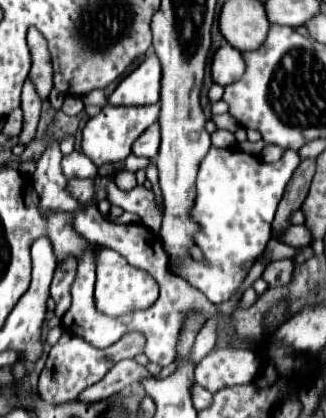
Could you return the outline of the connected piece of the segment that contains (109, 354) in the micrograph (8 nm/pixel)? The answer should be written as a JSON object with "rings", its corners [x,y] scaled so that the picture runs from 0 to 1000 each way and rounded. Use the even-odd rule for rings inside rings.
{"rings":[[[196,794],[190,809],[178,813],[178,823],[156,833],[135,885],[123,895],[123,909],[117,909],[123,947],[147,962],[227,957],[227,952],[245,947],[252,933],[307,914],[356,866],[368,866],[380,856],[411,856],[411,852],[436,847],[436,837],[442,837],[442,799],[417,799],[417,794],[387,799],[368,818],[356,818],[337,833],[319,833],[319,837],[301,837],[301,833],[276,828],[258,809],[239,809],[239,804],[221,804],[221,799]]]}

